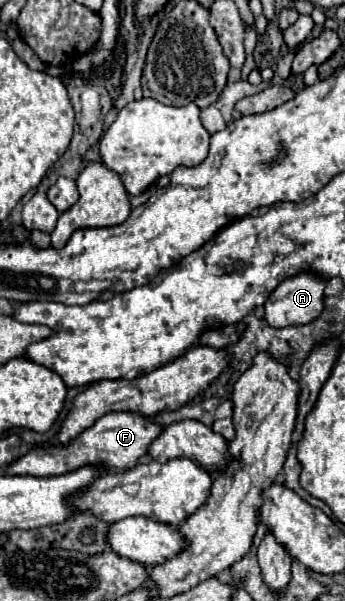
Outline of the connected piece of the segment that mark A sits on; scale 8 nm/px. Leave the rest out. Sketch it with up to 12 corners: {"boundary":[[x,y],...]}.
{"boundary":[[310,270],[286,278],[266,302],[266,322],[316,320],[328,280]]}

